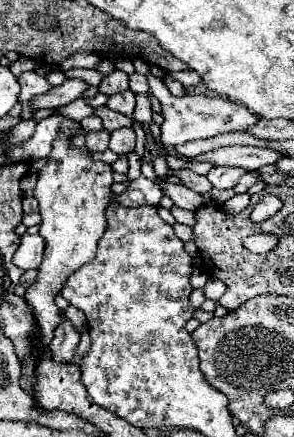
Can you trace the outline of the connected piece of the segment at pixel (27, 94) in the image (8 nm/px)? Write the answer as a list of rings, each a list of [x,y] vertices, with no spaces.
[[[26,71],[22,73],[22,77],[18,79],[20,81],[20,87],[22,87],[22,93],[20,93],[20,105],[22,105],[22,119],[32,119],[32,115],[36,113],[32,105],[32,99],[36,95],[42,95],[42,93],[48,93],[52,89],[52,85],[46,81],[44,75],[38,75],[36,71]]]

